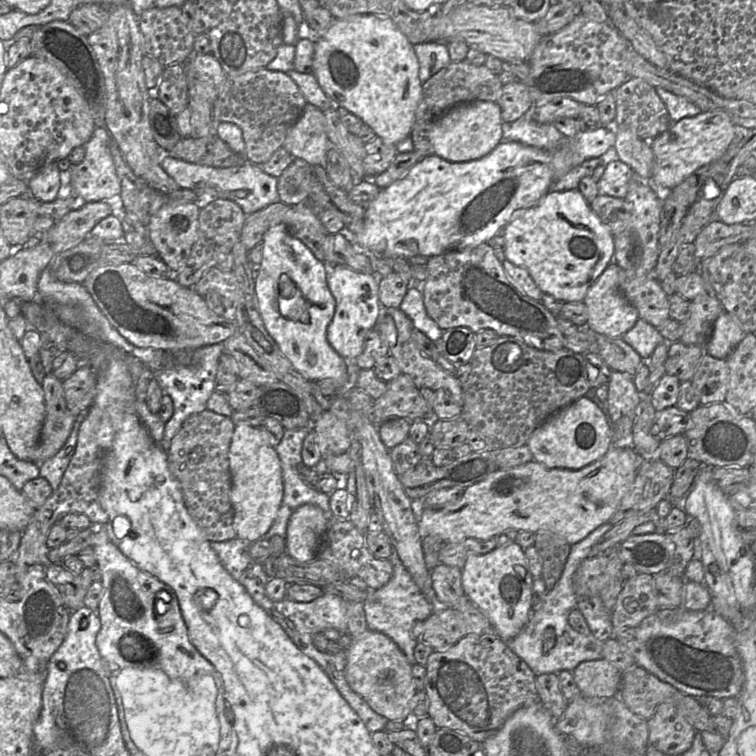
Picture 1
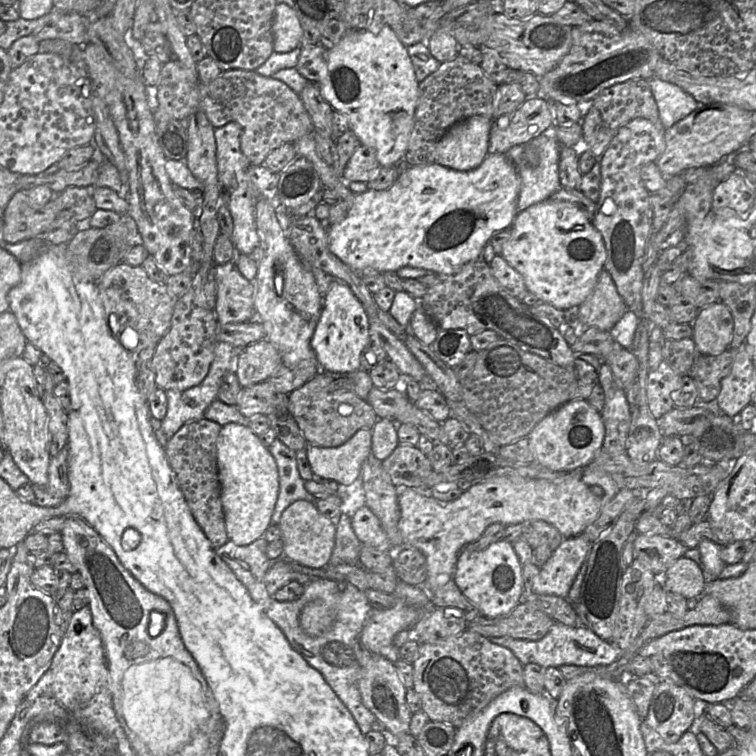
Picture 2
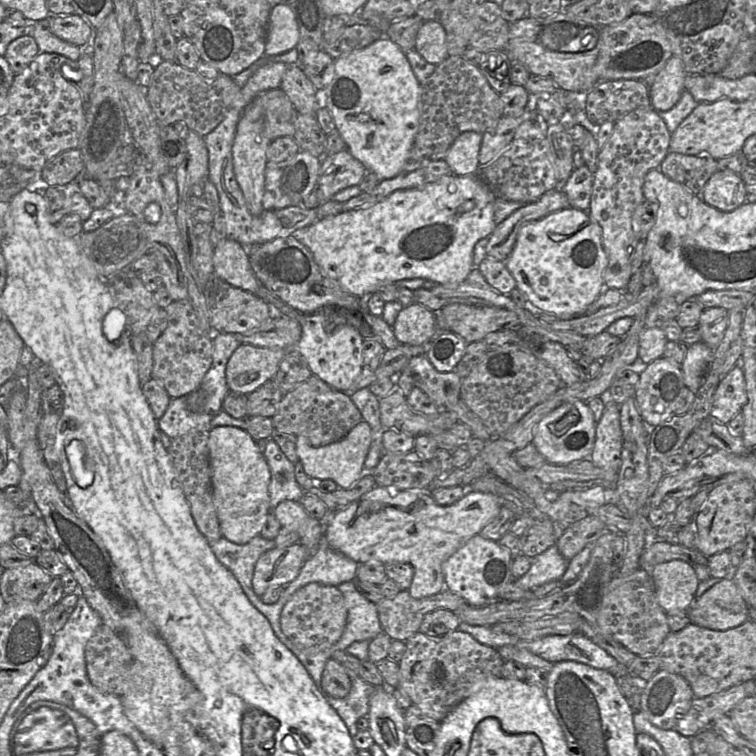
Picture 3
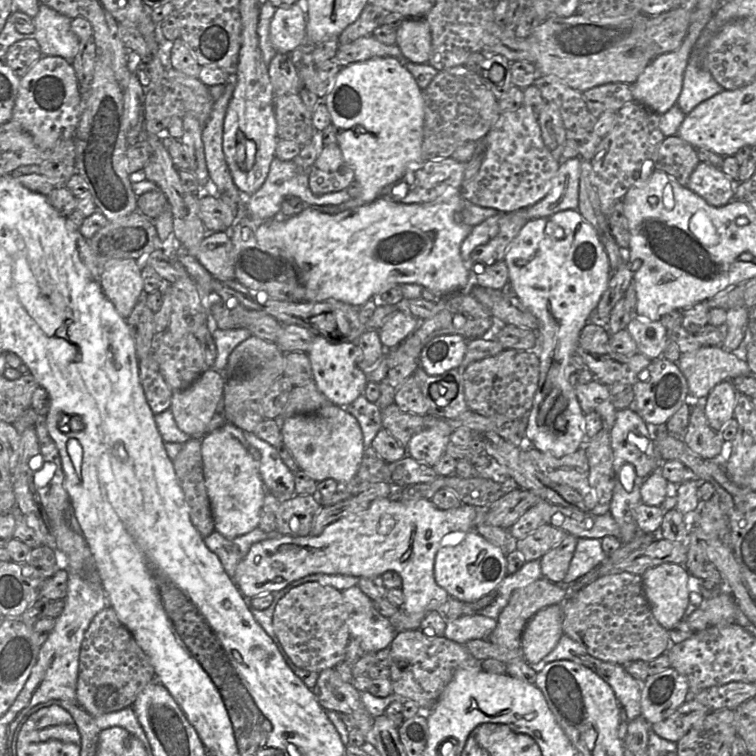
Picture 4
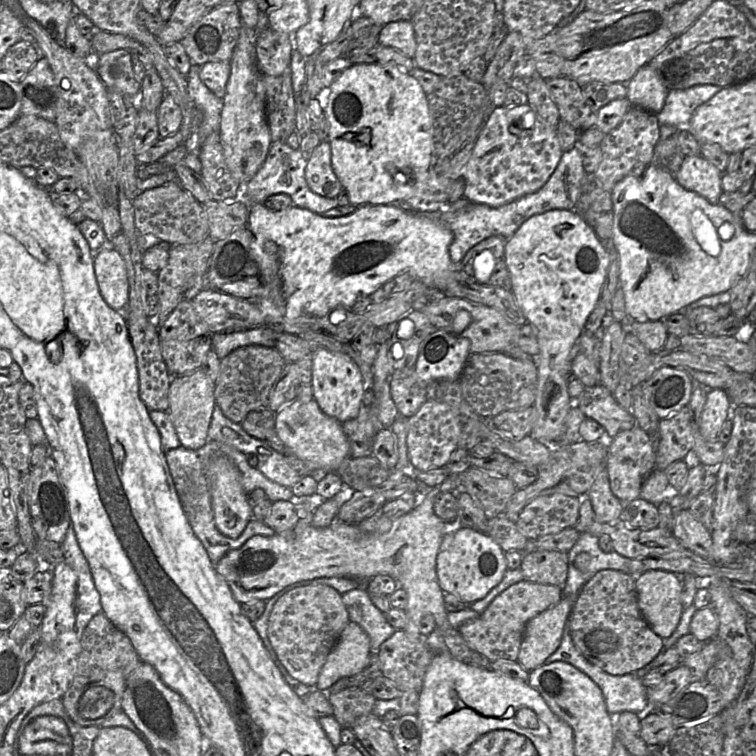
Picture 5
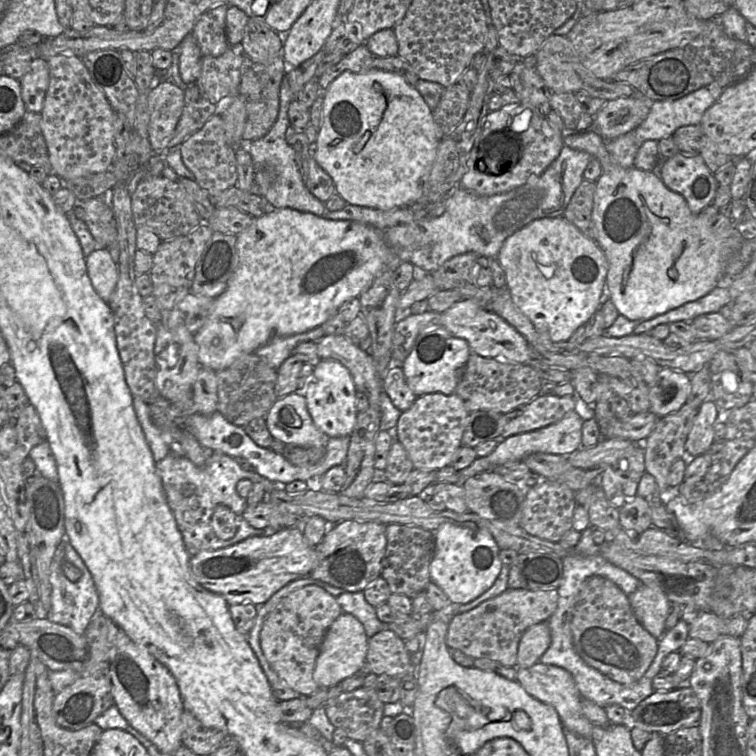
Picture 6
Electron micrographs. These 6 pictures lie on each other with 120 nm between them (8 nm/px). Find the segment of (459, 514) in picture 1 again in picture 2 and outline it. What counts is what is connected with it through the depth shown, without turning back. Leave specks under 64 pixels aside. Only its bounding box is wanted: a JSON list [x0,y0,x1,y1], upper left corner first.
[397,467,618,594]

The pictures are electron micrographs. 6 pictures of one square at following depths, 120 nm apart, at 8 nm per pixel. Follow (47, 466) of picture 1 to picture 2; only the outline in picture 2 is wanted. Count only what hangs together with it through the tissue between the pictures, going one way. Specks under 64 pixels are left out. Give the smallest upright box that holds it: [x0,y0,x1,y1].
[33,446,69,507]

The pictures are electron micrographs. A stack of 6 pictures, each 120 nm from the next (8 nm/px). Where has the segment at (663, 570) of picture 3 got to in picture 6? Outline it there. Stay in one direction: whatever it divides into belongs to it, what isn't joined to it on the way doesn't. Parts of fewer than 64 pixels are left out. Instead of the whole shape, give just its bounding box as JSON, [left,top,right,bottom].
[629,584,671,639]

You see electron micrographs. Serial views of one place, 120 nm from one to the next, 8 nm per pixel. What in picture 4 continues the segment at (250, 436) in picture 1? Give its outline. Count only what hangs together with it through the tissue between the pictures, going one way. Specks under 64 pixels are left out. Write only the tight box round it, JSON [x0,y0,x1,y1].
[201,427,267,539]

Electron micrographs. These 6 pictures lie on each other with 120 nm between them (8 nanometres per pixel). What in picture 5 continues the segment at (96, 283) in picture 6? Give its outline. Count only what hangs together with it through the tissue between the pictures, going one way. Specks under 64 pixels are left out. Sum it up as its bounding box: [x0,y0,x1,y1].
[93,249,129,312]

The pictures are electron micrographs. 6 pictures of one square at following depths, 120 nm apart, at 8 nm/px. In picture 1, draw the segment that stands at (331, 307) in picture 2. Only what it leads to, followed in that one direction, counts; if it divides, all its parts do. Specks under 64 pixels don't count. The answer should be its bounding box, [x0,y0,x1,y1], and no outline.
[327,265,379,361]

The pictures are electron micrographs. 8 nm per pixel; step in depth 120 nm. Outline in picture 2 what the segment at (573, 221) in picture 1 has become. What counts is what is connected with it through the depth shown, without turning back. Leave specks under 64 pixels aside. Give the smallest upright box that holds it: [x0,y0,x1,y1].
[501,198,606,310]

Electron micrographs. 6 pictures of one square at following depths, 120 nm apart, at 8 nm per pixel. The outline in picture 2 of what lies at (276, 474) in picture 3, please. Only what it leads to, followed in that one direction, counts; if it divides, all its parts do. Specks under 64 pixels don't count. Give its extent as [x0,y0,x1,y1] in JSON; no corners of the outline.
[269,439,316,525]

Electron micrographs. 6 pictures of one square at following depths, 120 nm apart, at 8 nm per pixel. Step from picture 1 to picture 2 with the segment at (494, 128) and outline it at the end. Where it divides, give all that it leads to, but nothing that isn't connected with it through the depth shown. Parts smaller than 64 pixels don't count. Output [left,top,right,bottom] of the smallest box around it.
[435,116,492,171]

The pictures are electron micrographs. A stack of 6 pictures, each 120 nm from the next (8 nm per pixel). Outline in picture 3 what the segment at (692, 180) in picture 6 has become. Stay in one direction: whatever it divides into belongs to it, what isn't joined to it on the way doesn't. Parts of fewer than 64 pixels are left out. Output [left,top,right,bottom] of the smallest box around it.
[699,171,746,212]

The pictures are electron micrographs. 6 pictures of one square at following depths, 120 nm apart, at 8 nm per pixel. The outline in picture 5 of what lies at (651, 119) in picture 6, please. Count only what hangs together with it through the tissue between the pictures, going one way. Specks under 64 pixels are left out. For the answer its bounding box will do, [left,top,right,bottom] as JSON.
[656,84,721,128]

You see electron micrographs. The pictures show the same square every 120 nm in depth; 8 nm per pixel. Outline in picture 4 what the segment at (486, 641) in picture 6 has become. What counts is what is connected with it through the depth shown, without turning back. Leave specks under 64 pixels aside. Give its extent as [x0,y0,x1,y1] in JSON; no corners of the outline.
[487,578,566,649]

